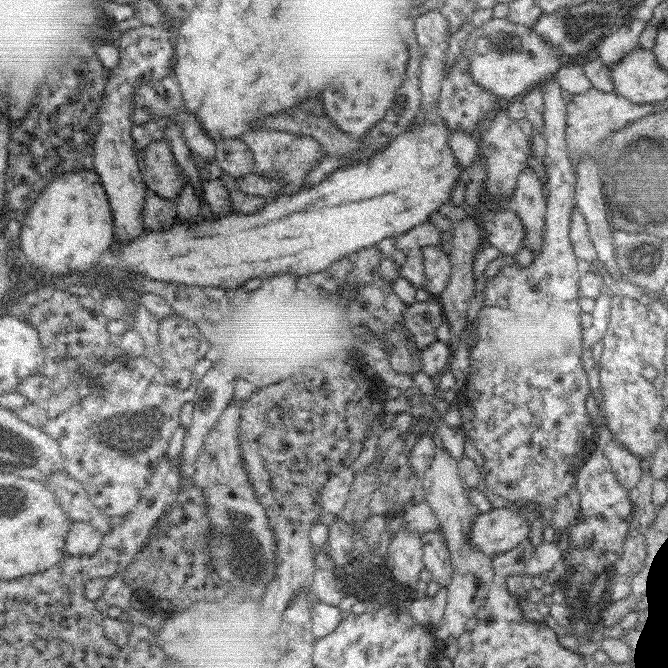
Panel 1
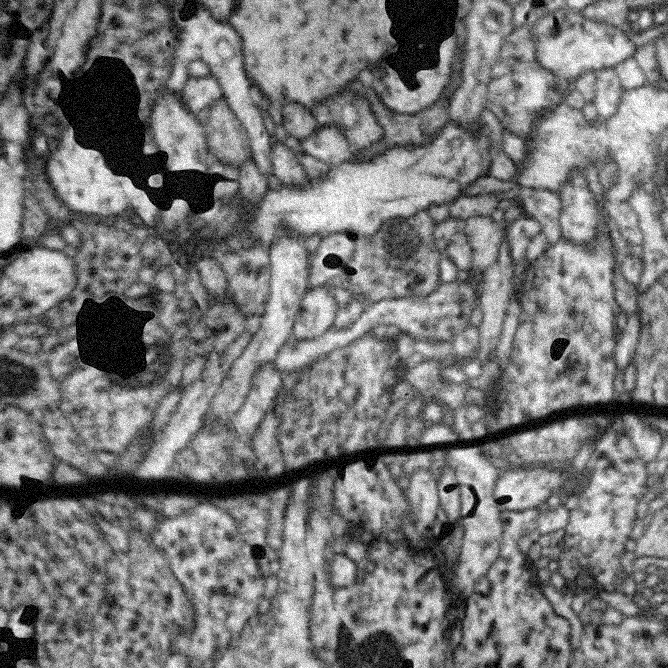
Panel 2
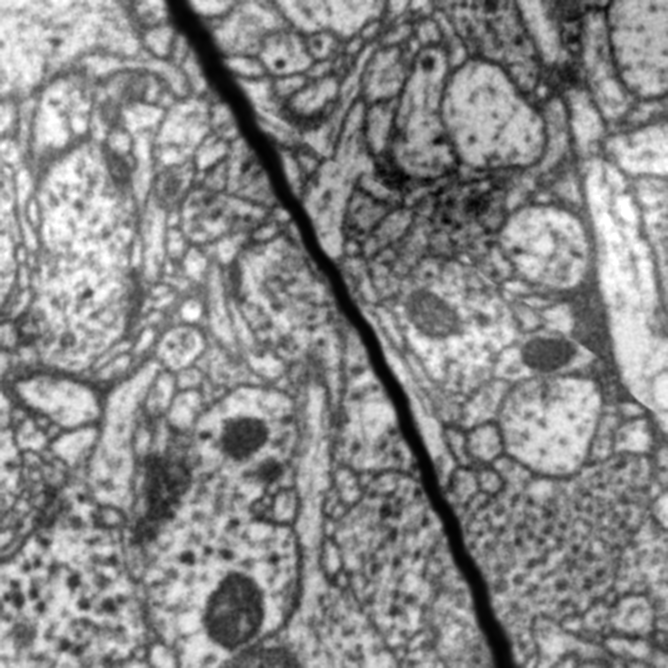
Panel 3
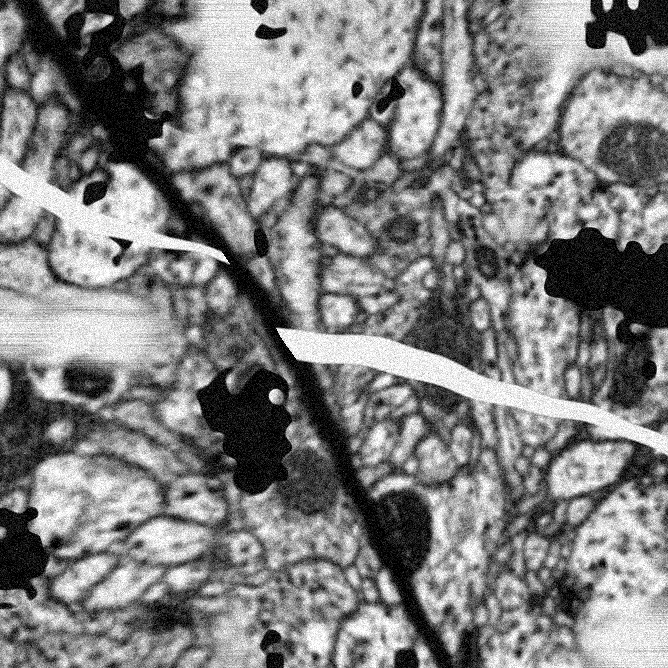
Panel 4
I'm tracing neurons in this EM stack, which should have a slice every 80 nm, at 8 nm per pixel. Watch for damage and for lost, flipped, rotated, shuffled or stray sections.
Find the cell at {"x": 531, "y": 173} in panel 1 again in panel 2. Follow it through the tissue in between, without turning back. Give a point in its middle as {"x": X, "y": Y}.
{"x": 578, "y": 220}

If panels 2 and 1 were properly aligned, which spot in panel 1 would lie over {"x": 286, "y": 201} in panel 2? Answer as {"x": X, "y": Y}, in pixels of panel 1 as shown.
{"x": 229, "y": 238}

